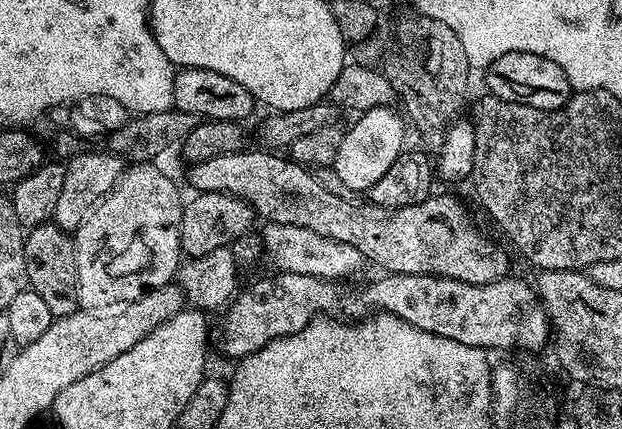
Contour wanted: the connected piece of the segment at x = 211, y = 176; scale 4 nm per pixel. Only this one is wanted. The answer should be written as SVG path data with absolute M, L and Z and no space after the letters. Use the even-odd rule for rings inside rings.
M245 148L236 154L228 154L216 156L214 159L204 160L203 162L195 162L189 167L188 182L191 182L195 187L195 191L207 194L208 192L220 192L221 194L231 194L237 198L244 199L248 205L253 207L255 215L259 219L266 222L279 222L280 224L296 224L300 228L312 228L312 232L320 232L320 236L328 236L332 240L336 240L340 244L352 244L352 248L356 248L356 252L362 254L363 259L375 262L378 266L383 266L383 271L391 274L434 274L438 278L451 278L452 280L464 280L466 284L492 284L496 280L507 277L511 273L510 270L510 254L506 250L501 250L484 231L478 230L478 226L474 223L474 218L470 215L470 210L457 198L454 194L438 194L431 193L430 197L426 198L420 204L412 204L405 206L399 210L389 210L383 206L375 206L373 204L365 204L366 206L357 206L354 202L349 202L346 198L341 198L334 190L329 190L320 179L317 178L317 173L311 172L307 167L301 166L298 162L291 160L289 157L283 156L281 153L271 152L266 148Z

